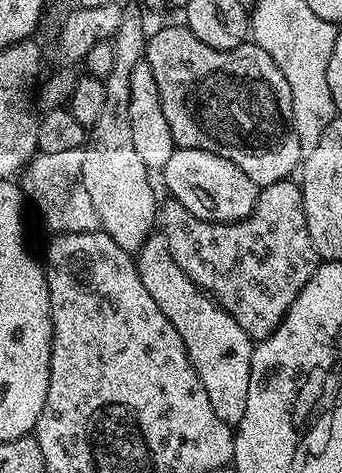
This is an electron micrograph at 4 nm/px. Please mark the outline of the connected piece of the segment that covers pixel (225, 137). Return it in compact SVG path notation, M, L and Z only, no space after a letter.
M178 23L149 34L144 60L152 67L164 107L164 119L168 119L177 148L212 151L236 163L236 167L260 187L285 181L293 174L290 173L293 169L295 172L299 168L304 150L294 130L292 91L288 91L288 79L284 79L268 51L253 43L235 49L208 47L208 43L200 43L185 24Z

